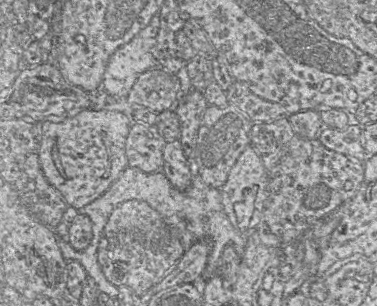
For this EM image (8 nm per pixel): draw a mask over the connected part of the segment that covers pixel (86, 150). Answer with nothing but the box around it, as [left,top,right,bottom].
[41,109,131,211]

